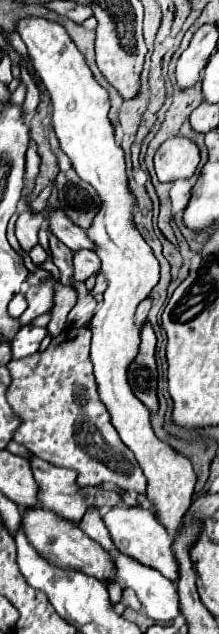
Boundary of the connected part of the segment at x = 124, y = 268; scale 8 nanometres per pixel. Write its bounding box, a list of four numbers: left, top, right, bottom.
[18,18,196,530]

